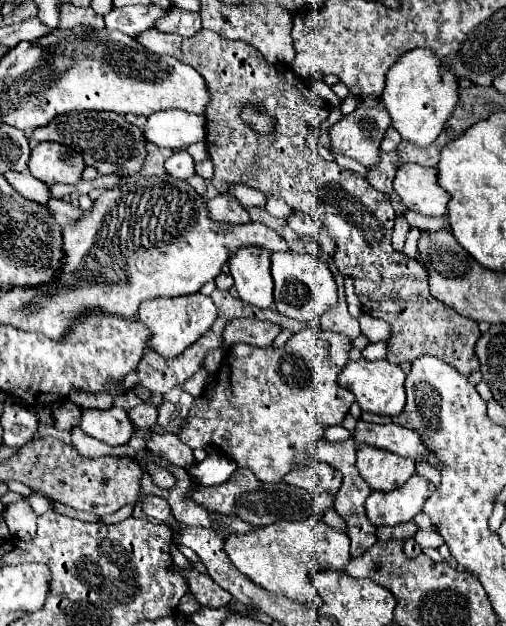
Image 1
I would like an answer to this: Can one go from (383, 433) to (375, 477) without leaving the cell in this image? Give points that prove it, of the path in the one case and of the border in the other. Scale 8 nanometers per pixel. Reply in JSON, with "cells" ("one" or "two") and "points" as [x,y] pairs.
{"cells":"two","points":[[356,445],[372,446],[373,448],[387,450],[387,452],[393,452],[393,454],[398,454],[403,458],[412,458],[414,461],[416,461]]}

